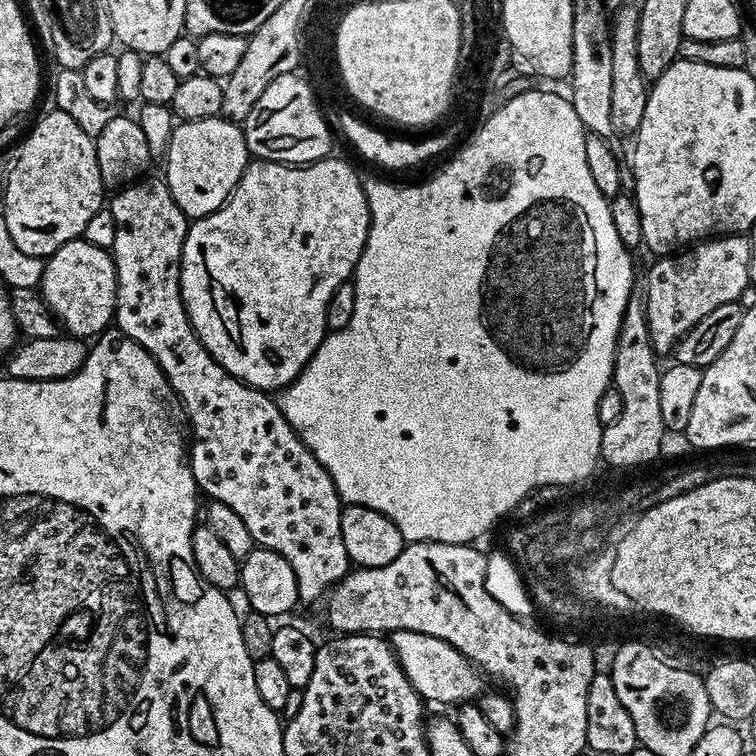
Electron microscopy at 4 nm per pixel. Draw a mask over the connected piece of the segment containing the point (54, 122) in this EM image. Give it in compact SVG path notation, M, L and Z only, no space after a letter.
M51 110L32 128L20 153L15 153L12 171L2 189L6 227L22 254L47 258L66 242L81 239L86 222L105 203L106 187L99 174L96 141L70 118Z

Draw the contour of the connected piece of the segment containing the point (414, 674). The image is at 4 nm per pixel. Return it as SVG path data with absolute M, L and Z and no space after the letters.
M398 630L391 633L390 643L392 651L396 653L396 661L402 666L410 686L414 686L421 700L459 706L475 701L485 691L486 680L480 669L458 650L454 650L450 642L442 642L442 638L434 638L430 634L418 634L418 630Z

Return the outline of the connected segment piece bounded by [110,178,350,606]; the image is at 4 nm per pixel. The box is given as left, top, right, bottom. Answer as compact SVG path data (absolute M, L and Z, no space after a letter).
M146 179L121 187L110 200L114 218L114 246L110 251L118 269L115 327L152 355L176 391L190 421L191 435L192 432L196 435L196 441L190 444L190 463L197 489L203 495L205 492L209 501L226 502L246 522L246 530L250 530L259 547L282 554L294 566L301 605L323 601L350 571L346 542L342 538L342 501L338 490L322 462L314 458L290 422L286 422L279 403L273 397L271 400L267 391L251 388L231 376L197 338L180 296L180 259L190 220L178 202L174 202L163 179Z

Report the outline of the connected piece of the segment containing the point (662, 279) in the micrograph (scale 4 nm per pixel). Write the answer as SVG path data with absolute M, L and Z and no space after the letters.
M744 234L718 236L697 242L675 255L664 254L656 258L642 295L650 326L650 342L657 354L671 353L682 337L710 314L710 310L718 310L718 306L726 306L726 302L737 302L742 290L750 287L748 275L754 244L748 238Z

